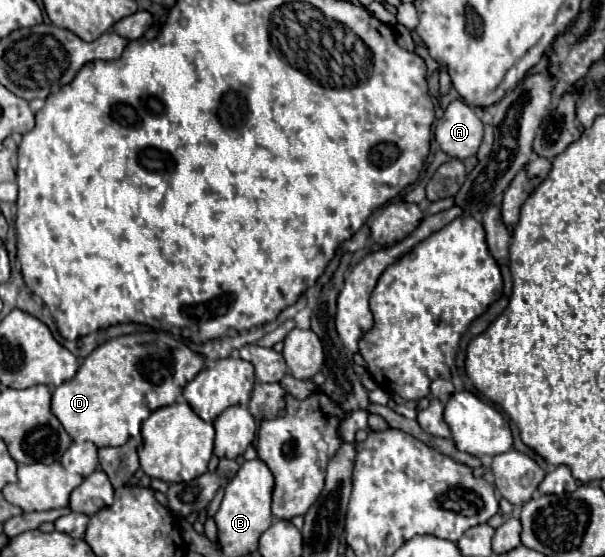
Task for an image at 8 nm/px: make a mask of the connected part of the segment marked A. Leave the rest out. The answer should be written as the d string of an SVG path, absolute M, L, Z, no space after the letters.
M454 100L438 120L434 138L448 158L466 160L476 154L482 142L482 132L484 126L476 112L468 104Z

